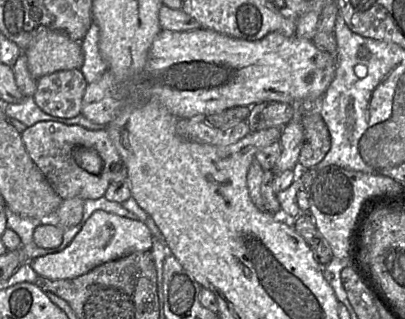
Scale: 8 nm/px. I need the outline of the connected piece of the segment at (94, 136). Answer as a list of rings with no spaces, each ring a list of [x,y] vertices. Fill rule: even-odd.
[[[40,121],[27,127],[21,137],[29,156],[62,200],[99,199],[105,195],[112,183],[127,181],[126,166],[105,129],[92,130],[79,125]],[[78,147],[93,149],[99,154],[103,161],[100,173],[91,174],[77,164],[73,153]]]

